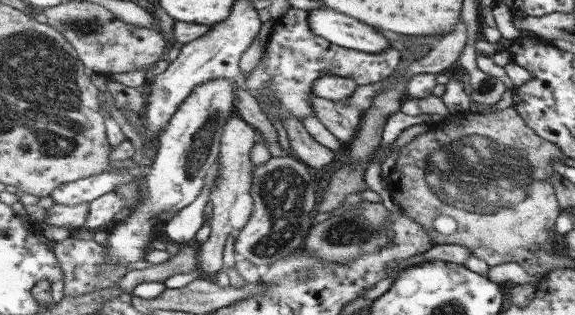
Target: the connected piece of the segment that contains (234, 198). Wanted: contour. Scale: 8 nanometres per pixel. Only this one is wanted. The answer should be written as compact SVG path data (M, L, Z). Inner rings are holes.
M238 114L228 117L223 130L220 156L217 161L221 166L220 180L214 192L210 194L210 202L213 203L211 236L201 243L198 253L198 268L207 279L214 279L214 276L224 269L224 247L228 237L231 233L237 234L242 230L255 210L252 193L252 185L254 185L252 170L255 165L252 161L252 151L258 141L258 133Z

